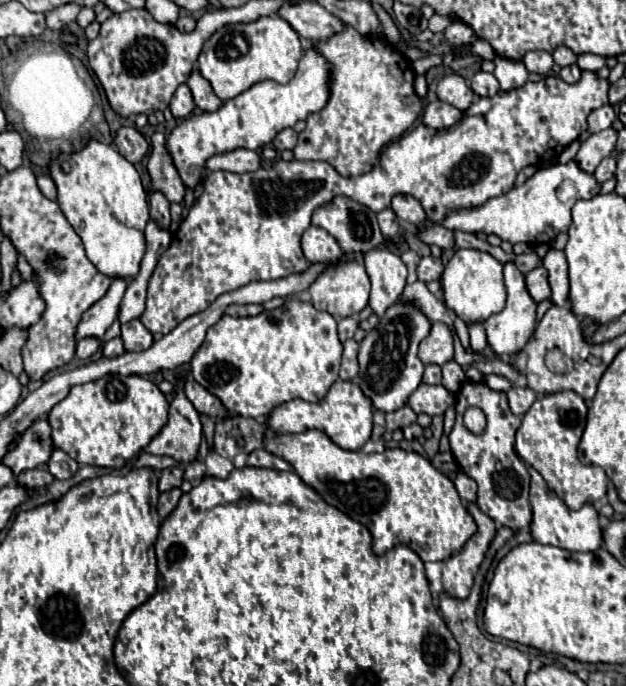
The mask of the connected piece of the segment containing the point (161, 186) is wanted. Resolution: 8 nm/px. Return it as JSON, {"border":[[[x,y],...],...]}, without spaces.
{"border":[[[155,132],[151,136],[151,156],[147,164],[151,182],[149,182],[149,194],[161,192],[169,202],[183,202],[185,188],[181,184],[181,178],[171,162],[171,156],[165,152],[165,134]]]}

